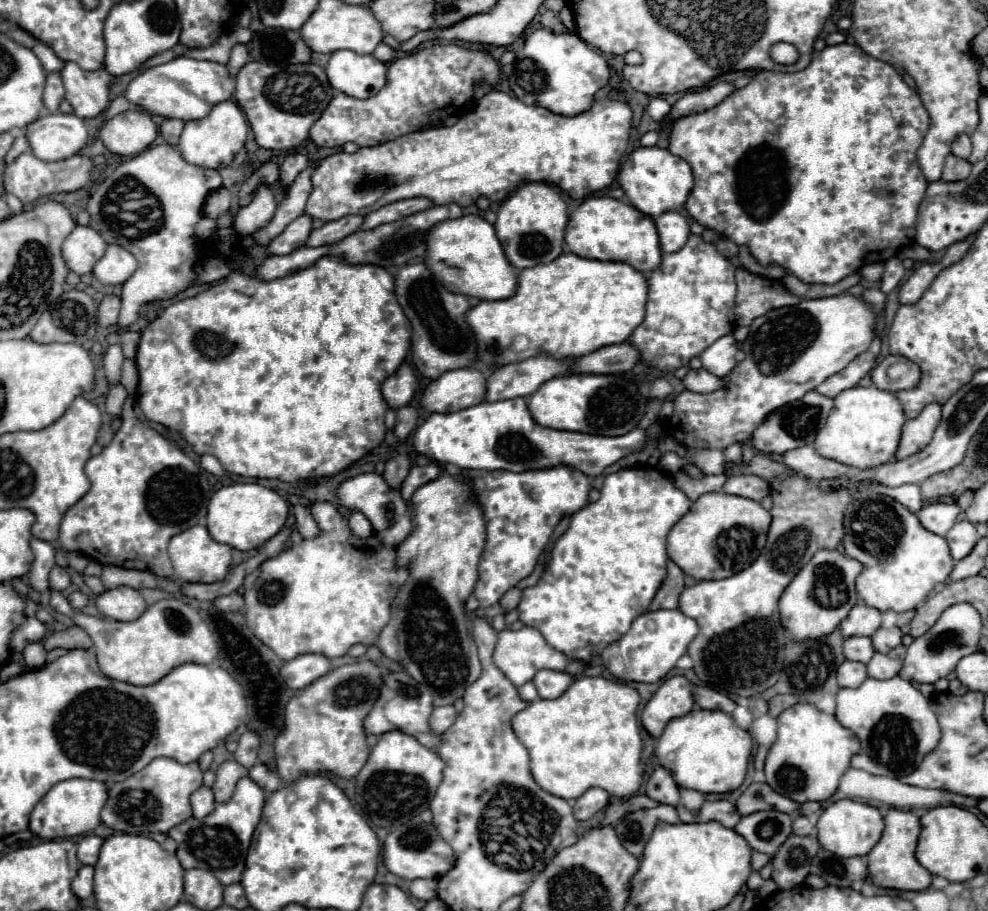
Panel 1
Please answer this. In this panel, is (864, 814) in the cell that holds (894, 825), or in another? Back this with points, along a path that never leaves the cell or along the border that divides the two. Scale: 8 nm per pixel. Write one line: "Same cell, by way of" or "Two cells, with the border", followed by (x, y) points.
Two cells, with the border (865, 858), (866, 855), (873, 849), (873, 846), (875, 846), (875, 844), (879, 842), (880, 837), (883, 835), (883, 812)

